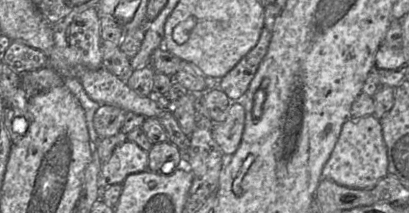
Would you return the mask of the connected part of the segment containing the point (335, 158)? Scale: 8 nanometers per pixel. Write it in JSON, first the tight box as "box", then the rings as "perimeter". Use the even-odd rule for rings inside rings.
{"box":[322,115,388,189],"perimeter":[[[374,115],[358,119],[349,118],[342,127],[338,141],[326,162],[322,177],[342,186],[364,189],[373,188],[388,175],[387,147],[380,119]]]}

